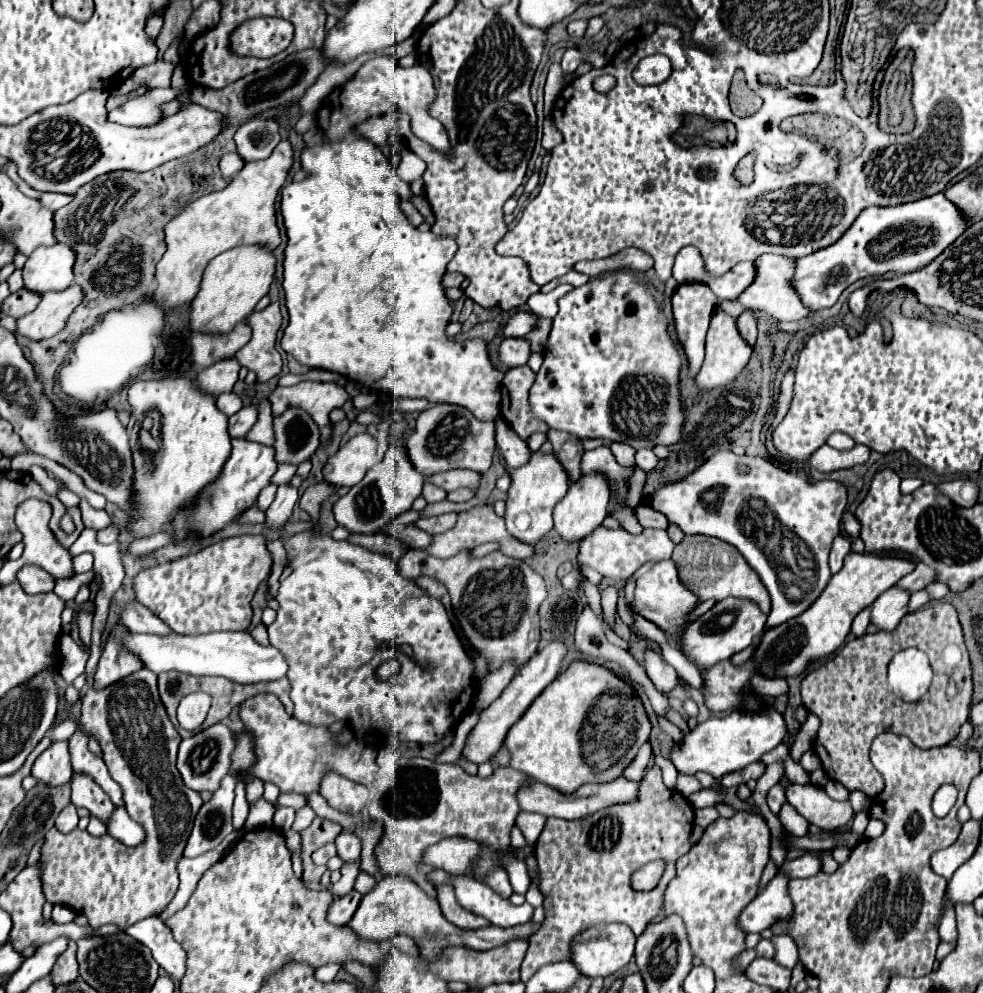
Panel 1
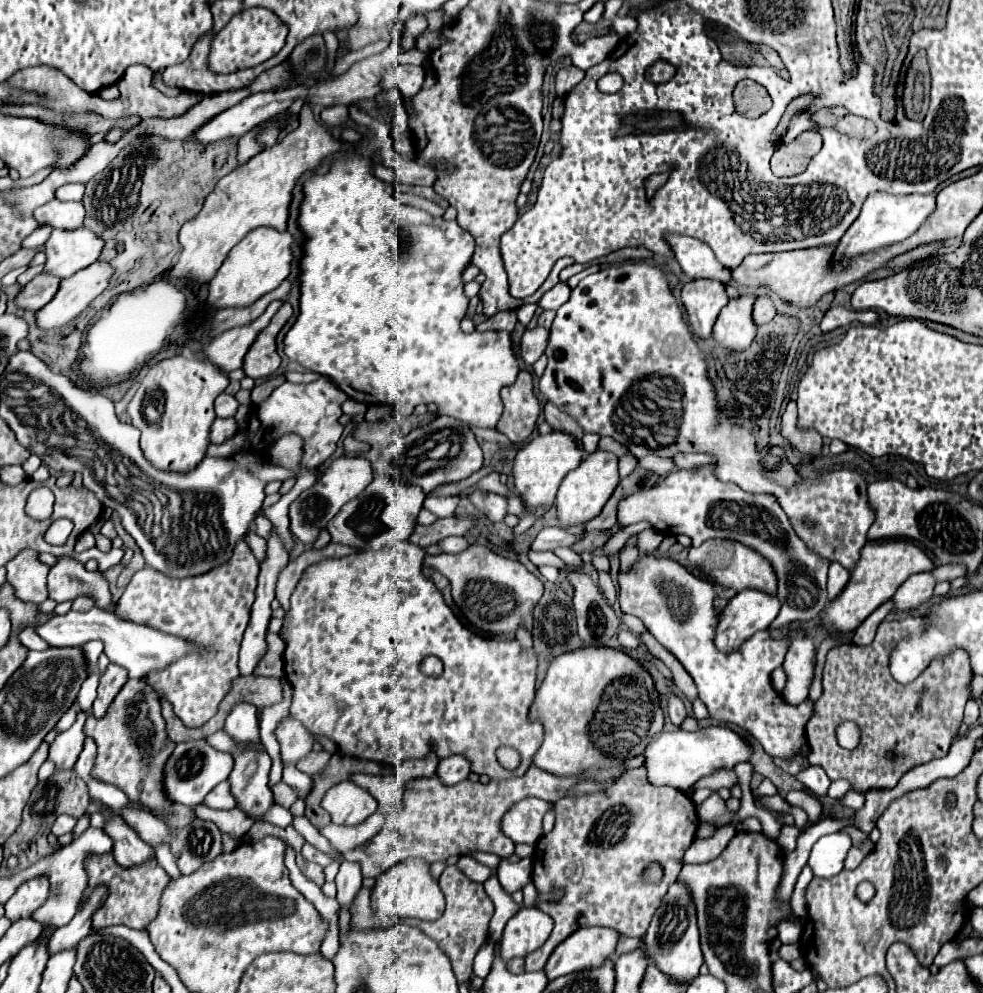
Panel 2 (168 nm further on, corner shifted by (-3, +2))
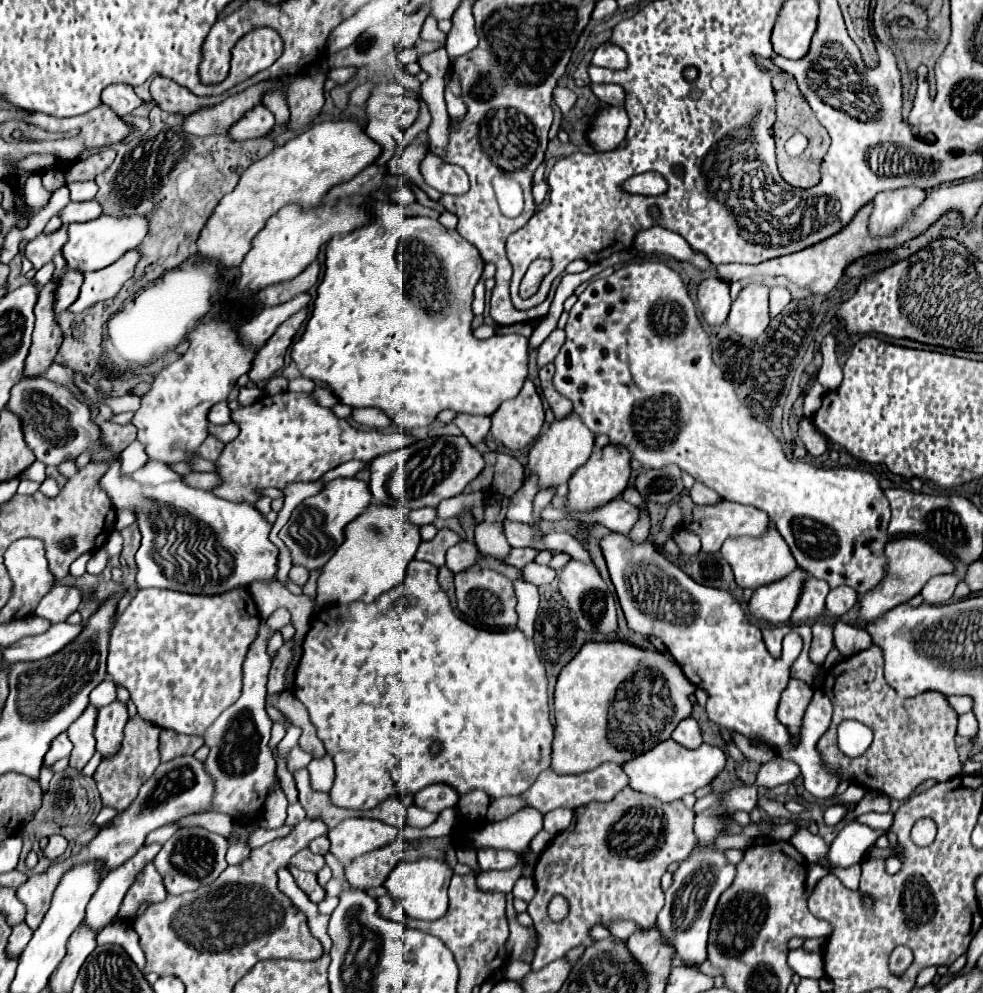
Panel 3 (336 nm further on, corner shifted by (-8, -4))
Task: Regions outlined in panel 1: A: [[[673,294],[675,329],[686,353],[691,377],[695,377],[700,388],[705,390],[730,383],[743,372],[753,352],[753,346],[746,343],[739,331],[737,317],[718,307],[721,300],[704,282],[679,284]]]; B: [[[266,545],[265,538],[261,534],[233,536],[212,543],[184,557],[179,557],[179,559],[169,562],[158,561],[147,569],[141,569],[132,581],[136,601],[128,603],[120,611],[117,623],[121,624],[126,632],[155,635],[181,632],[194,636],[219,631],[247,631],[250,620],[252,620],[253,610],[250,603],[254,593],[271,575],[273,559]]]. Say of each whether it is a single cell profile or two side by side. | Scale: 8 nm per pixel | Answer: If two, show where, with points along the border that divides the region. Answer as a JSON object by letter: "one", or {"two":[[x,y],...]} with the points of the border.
{"A":{"two":[[717,307],[712,312],[708,323],[704,340],[704,358],[696,376]]},"B":{"two":[[136,601],[155,614],[171,631]]}}

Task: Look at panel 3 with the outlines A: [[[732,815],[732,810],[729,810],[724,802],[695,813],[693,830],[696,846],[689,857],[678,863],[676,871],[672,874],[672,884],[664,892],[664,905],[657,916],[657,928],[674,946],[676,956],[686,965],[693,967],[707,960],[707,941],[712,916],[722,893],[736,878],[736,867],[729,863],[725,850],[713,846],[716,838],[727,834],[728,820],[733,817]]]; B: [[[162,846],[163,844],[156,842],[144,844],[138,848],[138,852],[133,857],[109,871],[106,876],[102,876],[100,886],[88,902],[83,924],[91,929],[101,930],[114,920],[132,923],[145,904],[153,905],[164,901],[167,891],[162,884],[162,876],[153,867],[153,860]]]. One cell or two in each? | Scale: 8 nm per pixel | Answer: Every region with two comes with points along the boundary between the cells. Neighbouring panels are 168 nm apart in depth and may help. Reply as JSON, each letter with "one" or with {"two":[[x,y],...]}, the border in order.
{"A":"one","B":{"two":[[152,862],[149,861],[137,873],[135,880],[123,896],[116,914],[117,919]]}}

